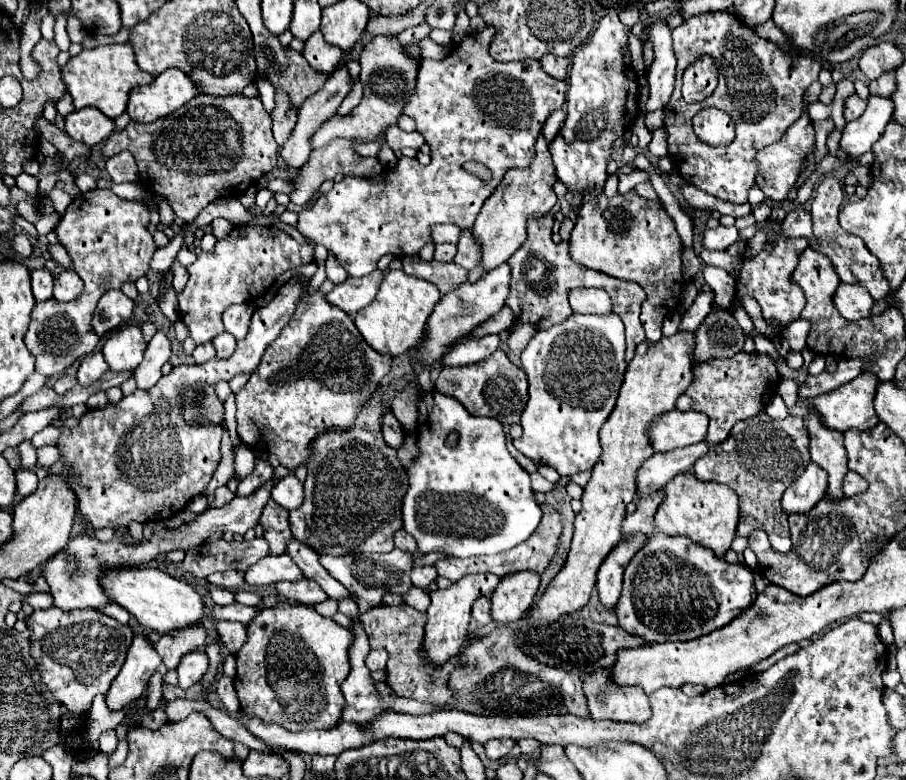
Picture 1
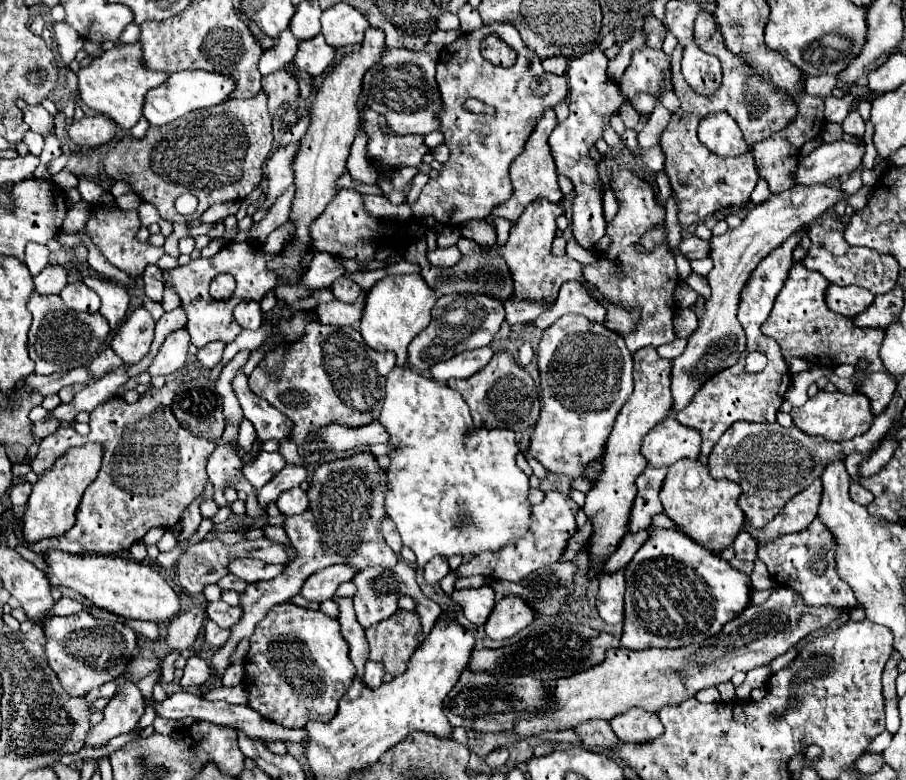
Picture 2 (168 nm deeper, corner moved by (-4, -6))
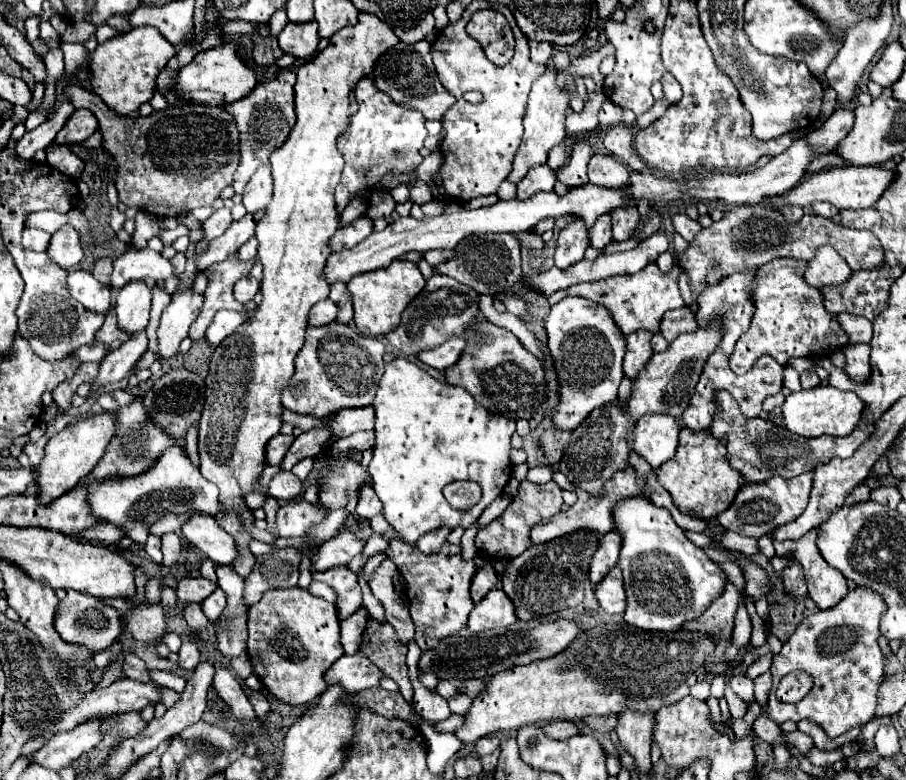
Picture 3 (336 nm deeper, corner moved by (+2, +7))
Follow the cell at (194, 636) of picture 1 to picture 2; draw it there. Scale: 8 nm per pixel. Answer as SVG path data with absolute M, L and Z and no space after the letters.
M194 606L186 612L180 612L168 628L166 644L176 650L178 648L192 648L192 644L196 642L200 630L202 630L204 616L206 616L206 610L202 606Z

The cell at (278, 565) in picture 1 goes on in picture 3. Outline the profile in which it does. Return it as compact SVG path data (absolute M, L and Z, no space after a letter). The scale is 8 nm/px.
M194 515L182 525L182 533L188 543L198 547L218 565L232 565L240 555L234 537L220 529L212 515Z

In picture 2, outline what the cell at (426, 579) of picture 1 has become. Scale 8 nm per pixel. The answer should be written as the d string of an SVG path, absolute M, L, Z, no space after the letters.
M432 558L426 566L424 566L424 580L428 584L438 584L446 574L450 572L448 568L448 558Z

